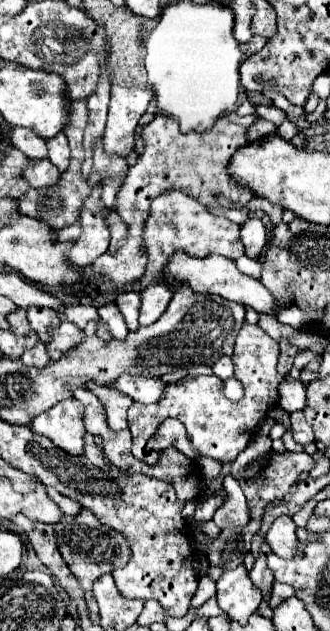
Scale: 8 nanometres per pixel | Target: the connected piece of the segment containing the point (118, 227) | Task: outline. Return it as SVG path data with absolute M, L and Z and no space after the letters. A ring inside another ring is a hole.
M112 211L112 213L106 217L106 225L108 225L110 235L112 235L112 239L110 239L110 253L114 255L114 253L118 251L118 243L120 243L120 241L126 237L126 233L128 233L128 227L126 227L126 223L118 217L116 211Z

